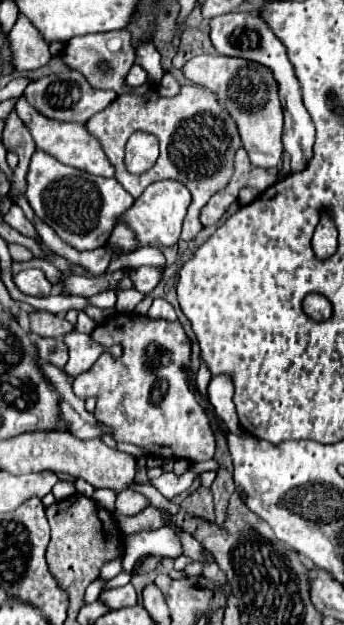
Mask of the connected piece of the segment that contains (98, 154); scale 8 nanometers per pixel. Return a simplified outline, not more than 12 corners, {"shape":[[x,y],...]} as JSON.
{"shape":[[24,98],[16,114],[36,150],[62,164],[114,176],[84,124],[52,122]]}

